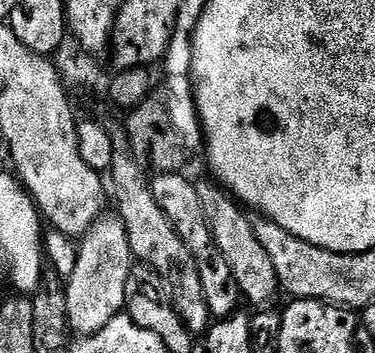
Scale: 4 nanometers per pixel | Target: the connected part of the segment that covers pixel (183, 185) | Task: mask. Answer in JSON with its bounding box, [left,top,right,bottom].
[152,172,243,318]

